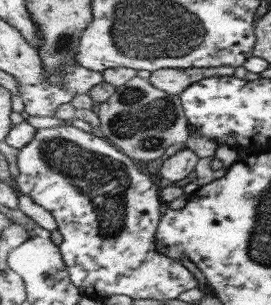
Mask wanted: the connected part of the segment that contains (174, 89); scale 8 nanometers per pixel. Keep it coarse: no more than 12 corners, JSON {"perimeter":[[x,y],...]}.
{"perimeter":[[232,66],[164,68],[149,79],[171,96],[204,78],[231,76]]}

